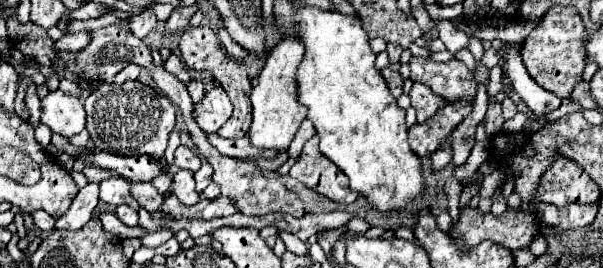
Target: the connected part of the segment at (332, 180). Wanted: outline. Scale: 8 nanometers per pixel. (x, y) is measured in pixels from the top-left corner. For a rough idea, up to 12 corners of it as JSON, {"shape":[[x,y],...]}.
{"shape":[[305,143],[289,175],[337,203],[359,193],[319,151]]}

